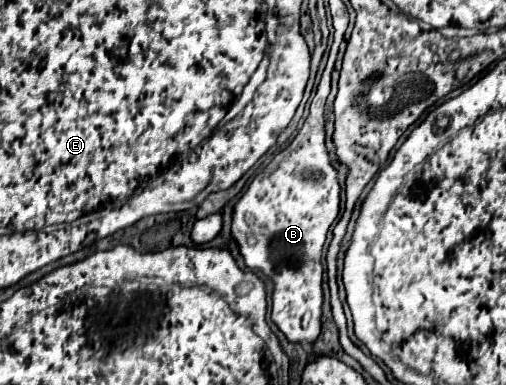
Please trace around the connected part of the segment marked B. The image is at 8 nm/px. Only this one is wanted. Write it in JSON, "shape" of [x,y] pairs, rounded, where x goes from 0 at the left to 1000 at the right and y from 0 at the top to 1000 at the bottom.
{"shape":[[[658,112],[642,190],[615,262],[615,288],[595,340],[567,387],[496,470],[484,506],[460,548],[457,605],[472,631],[488,694],[512,694],[540,725],[540,813],[536,829],[579,891],[617,894],[634,865],[634,647],[654,579],[670,553],[666,444],[650,423],[638,340],[638,278],[654,226],[654,184],[670,117]]]}

